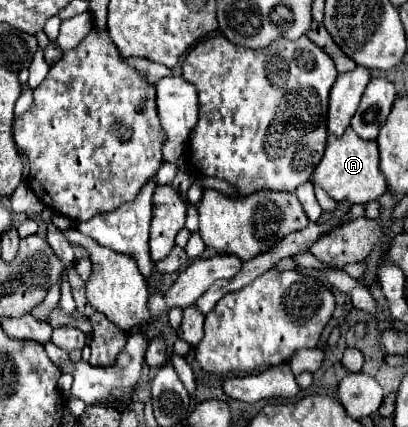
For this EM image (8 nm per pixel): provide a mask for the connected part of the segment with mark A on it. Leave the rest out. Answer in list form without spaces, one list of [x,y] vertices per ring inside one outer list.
[[[348,128],[340,138],[330,134],[326,152],[314,170],[314,184],[322,186],[336,202],[350,204],[366,204],[380,198],[386,192],[386,178],[378,168],[378,144],[366,142],[356,136],[352,128]]]

